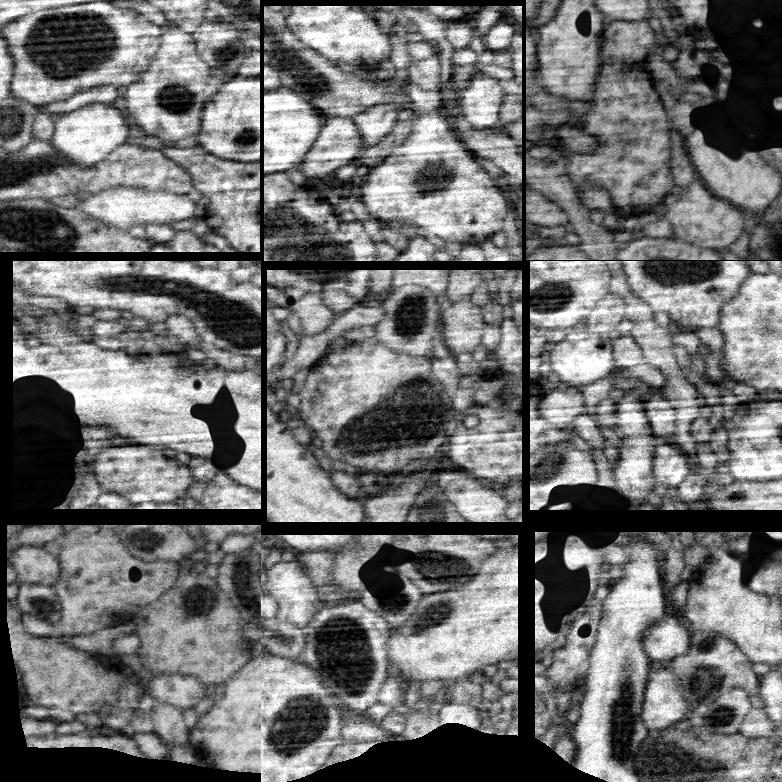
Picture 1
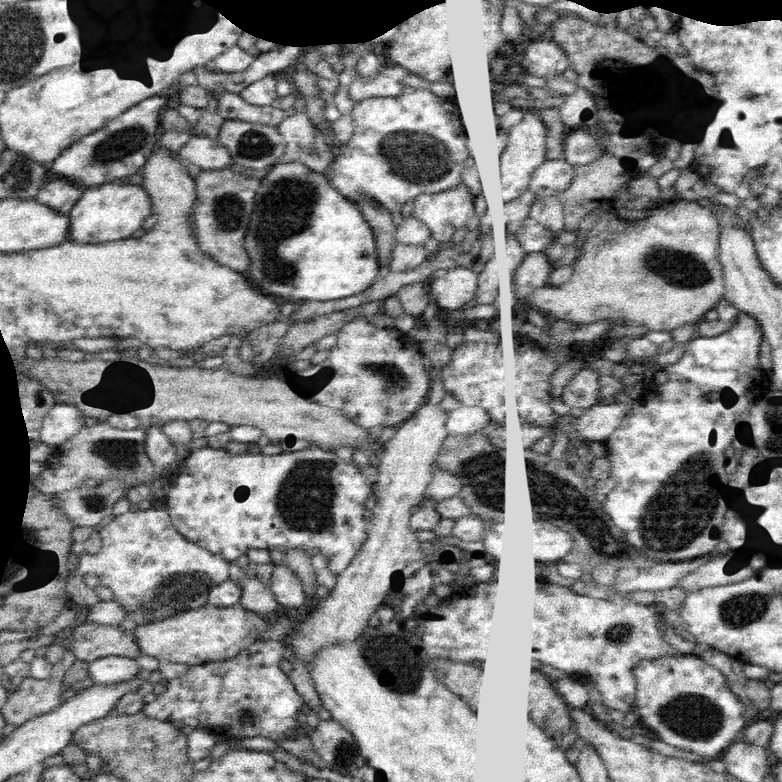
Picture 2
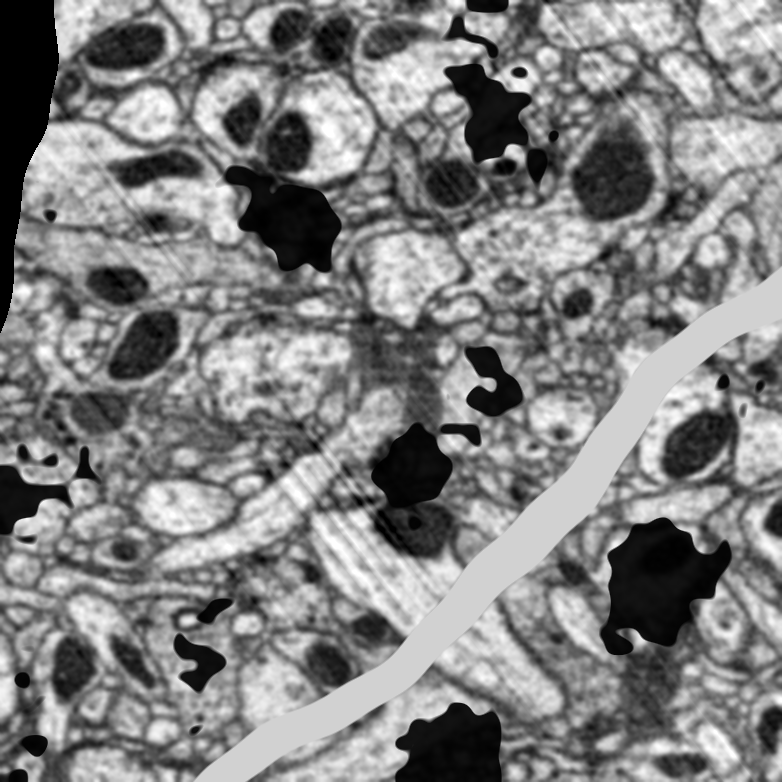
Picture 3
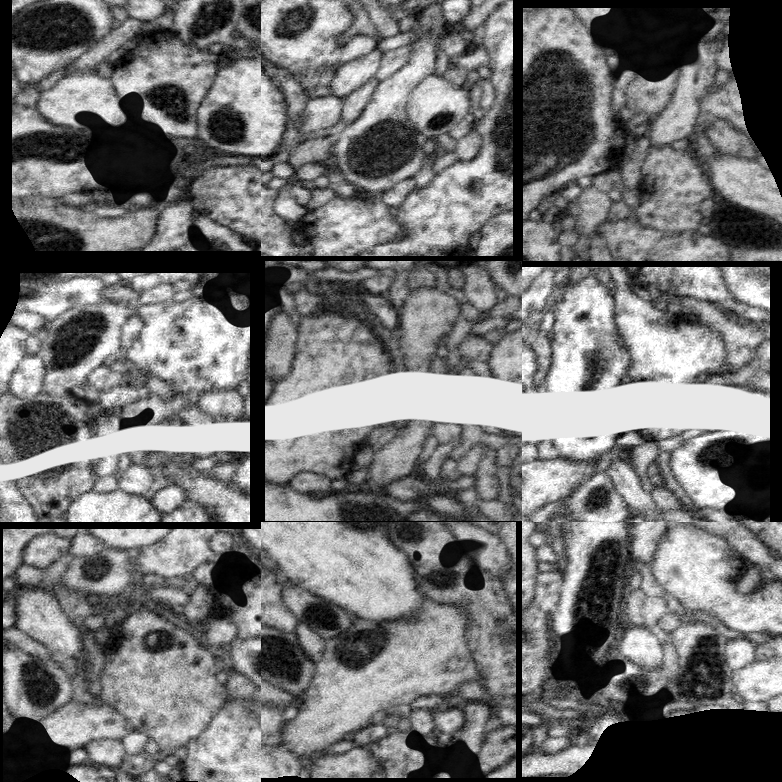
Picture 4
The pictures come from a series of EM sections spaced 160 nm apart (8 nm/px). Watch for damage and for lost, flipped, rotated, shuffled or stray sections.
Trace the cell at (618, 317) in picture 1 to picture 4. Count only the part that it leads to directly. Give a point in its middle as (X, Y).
(533, 299)

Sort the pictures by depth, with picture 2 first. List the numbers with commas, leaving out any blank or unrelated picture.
2, 3, 4, 1

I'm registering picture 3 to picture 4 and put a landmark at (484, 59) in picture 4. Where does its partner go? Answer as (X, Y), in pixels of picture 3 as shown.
(567, 109)

